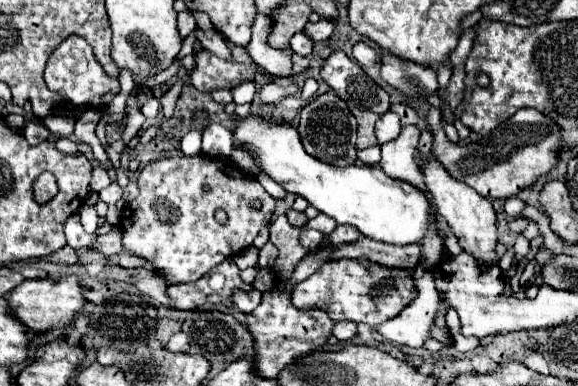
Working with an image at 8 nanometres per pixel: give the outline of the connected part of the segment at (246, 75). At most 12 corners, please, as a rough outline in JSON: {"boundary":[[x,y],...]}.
{"boundary":[[234,46],[232,60],[196,52],[192,84],[202,92],[254,80],[246,48]]}

